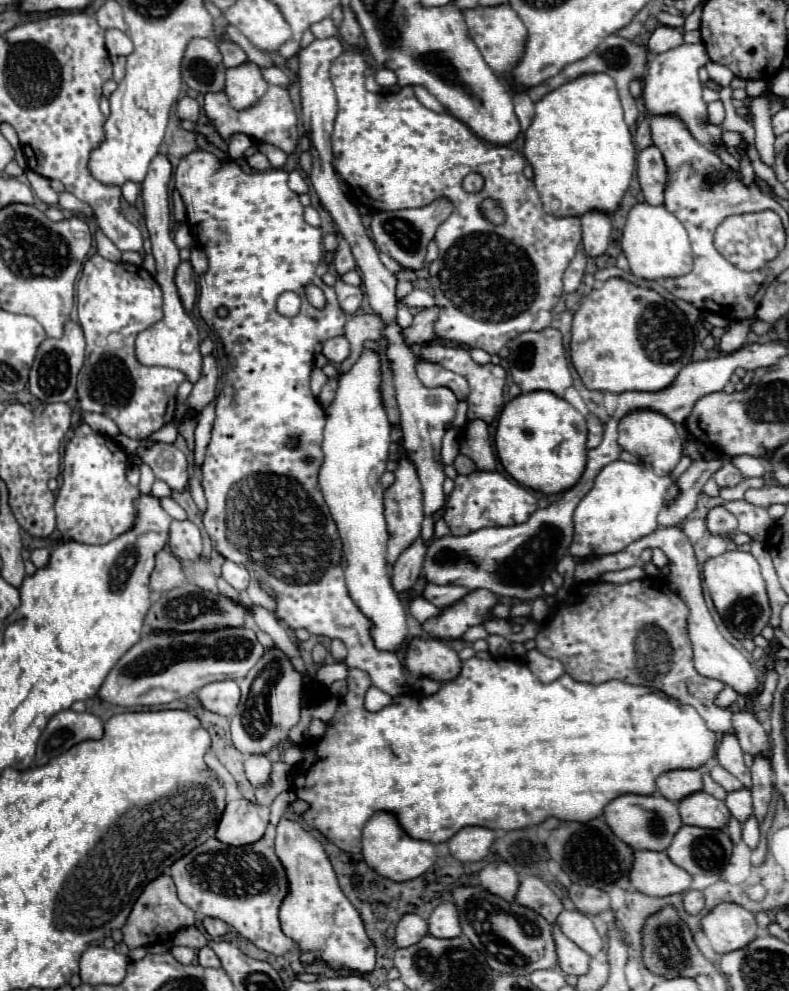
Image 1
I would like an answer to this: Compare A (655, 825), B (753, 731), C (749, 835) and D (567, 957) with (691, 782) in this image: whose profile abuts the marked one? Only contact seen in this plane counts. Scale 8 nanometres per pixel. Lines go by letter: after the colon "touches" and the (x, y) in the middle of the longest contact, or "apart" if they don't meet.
A: touches (666, 797)
B: apart
C: apart
D: apart

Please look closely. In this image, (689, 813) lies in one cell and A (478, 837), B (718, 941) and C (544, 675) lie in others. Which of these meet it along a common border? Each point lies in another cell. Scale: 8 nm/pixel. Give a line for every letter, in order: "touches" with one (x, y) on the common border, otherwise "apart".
A: apart
B: apart
C: apart

